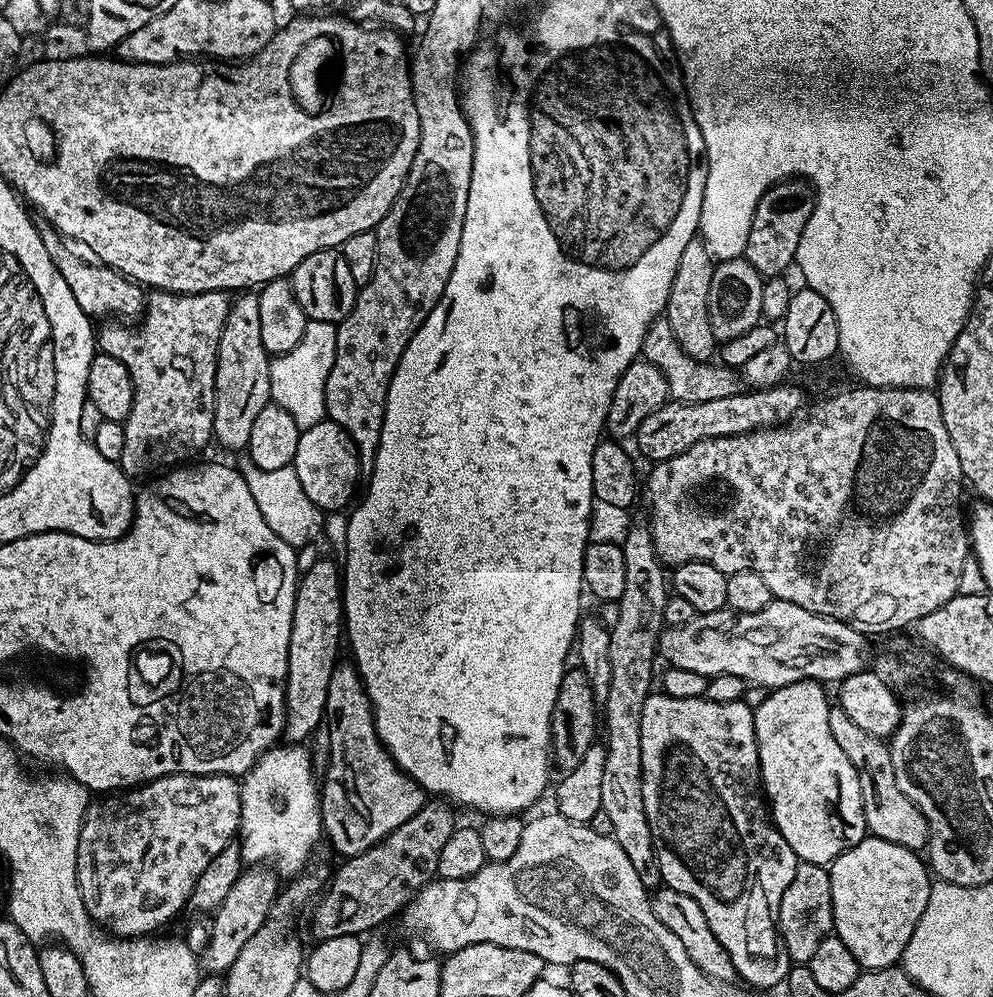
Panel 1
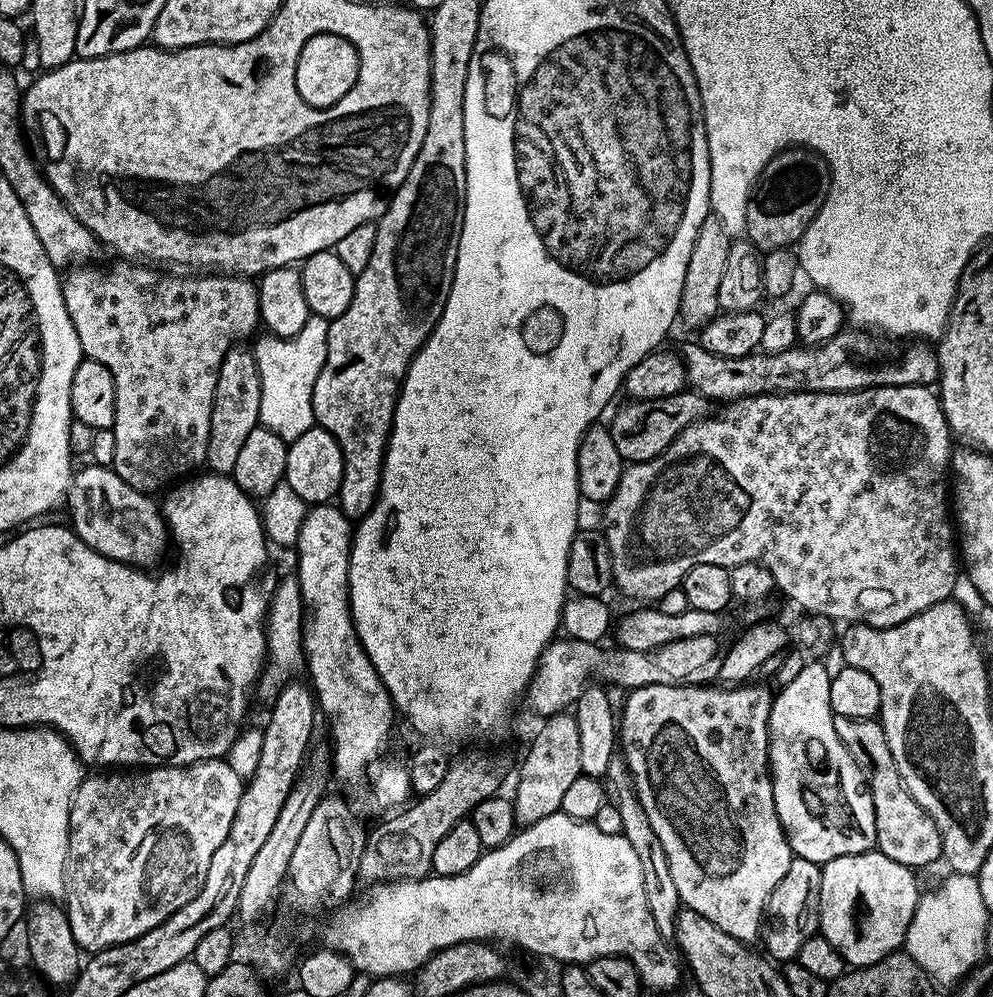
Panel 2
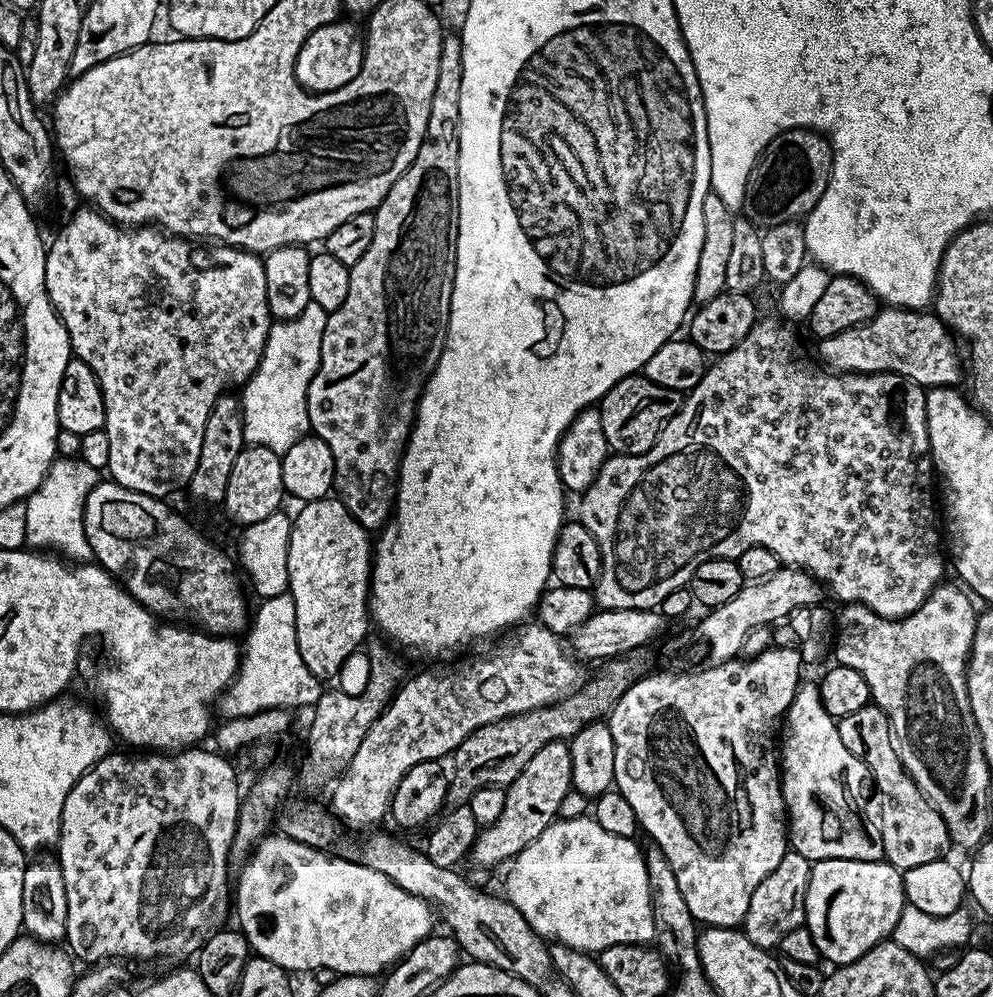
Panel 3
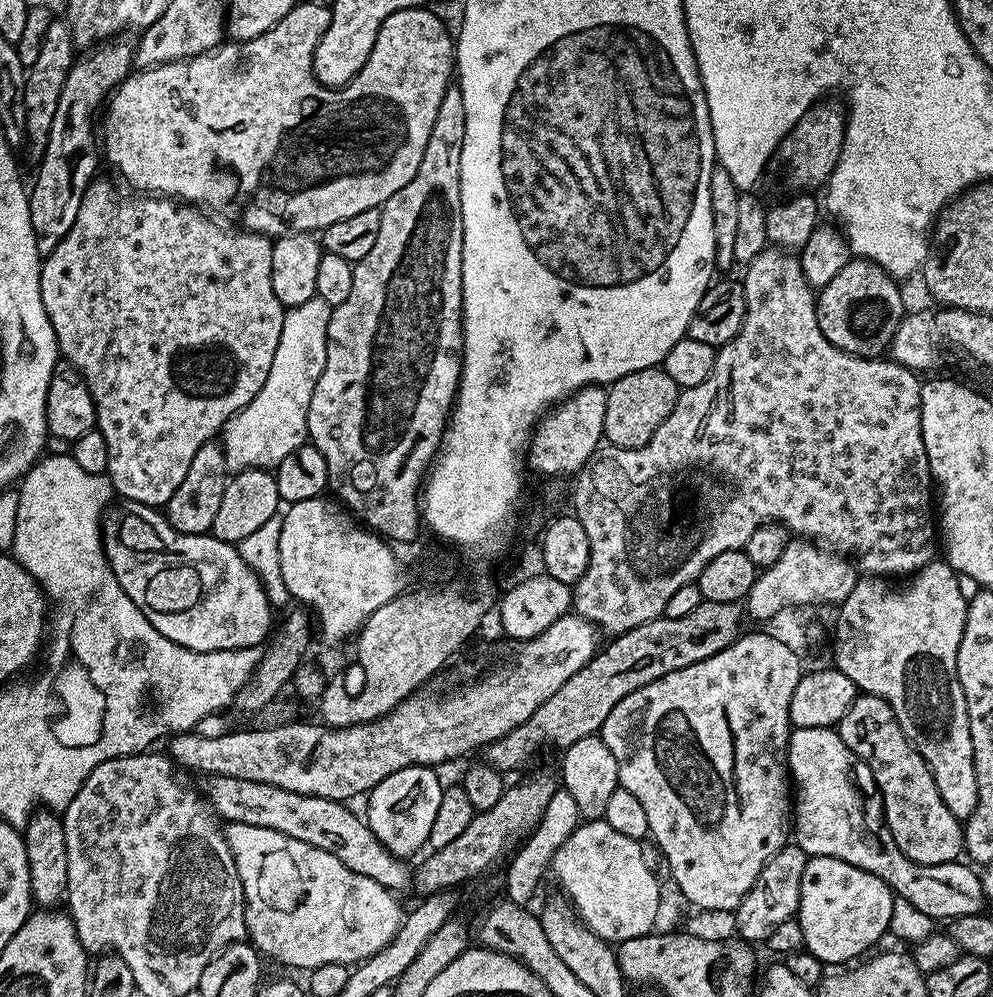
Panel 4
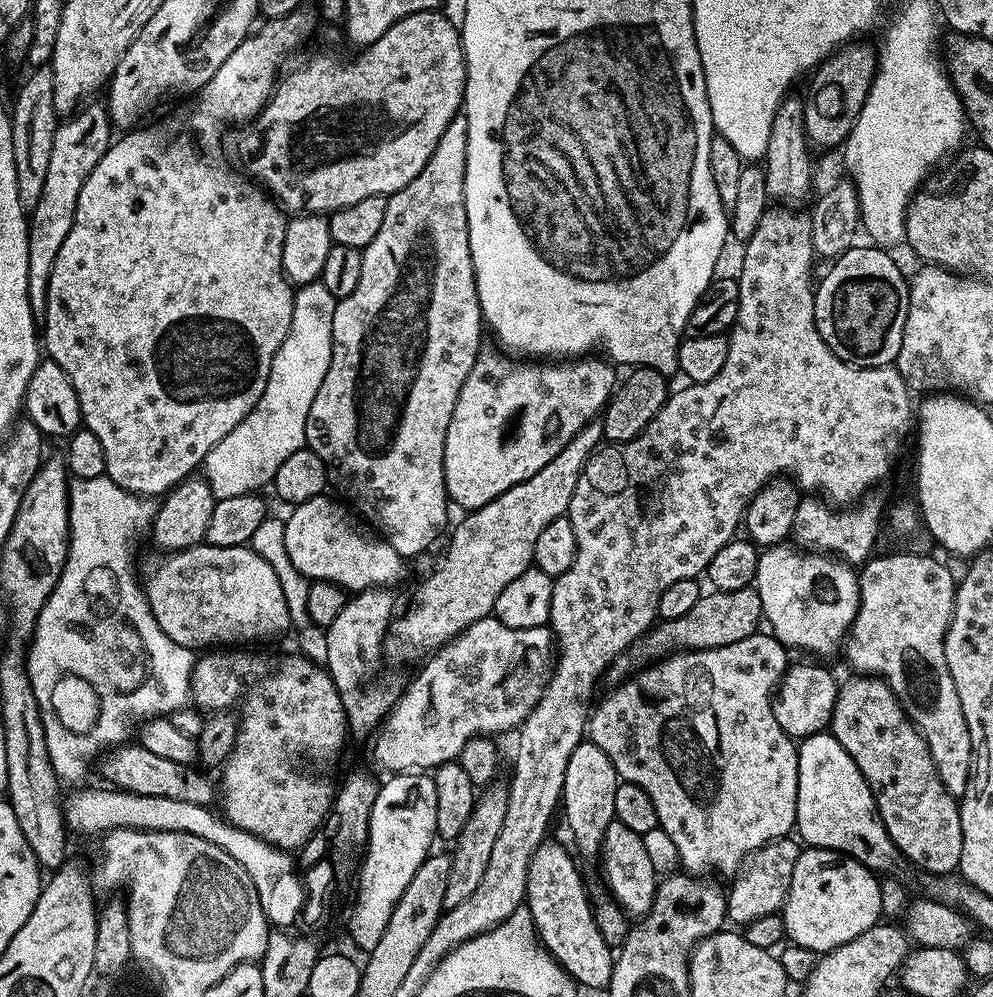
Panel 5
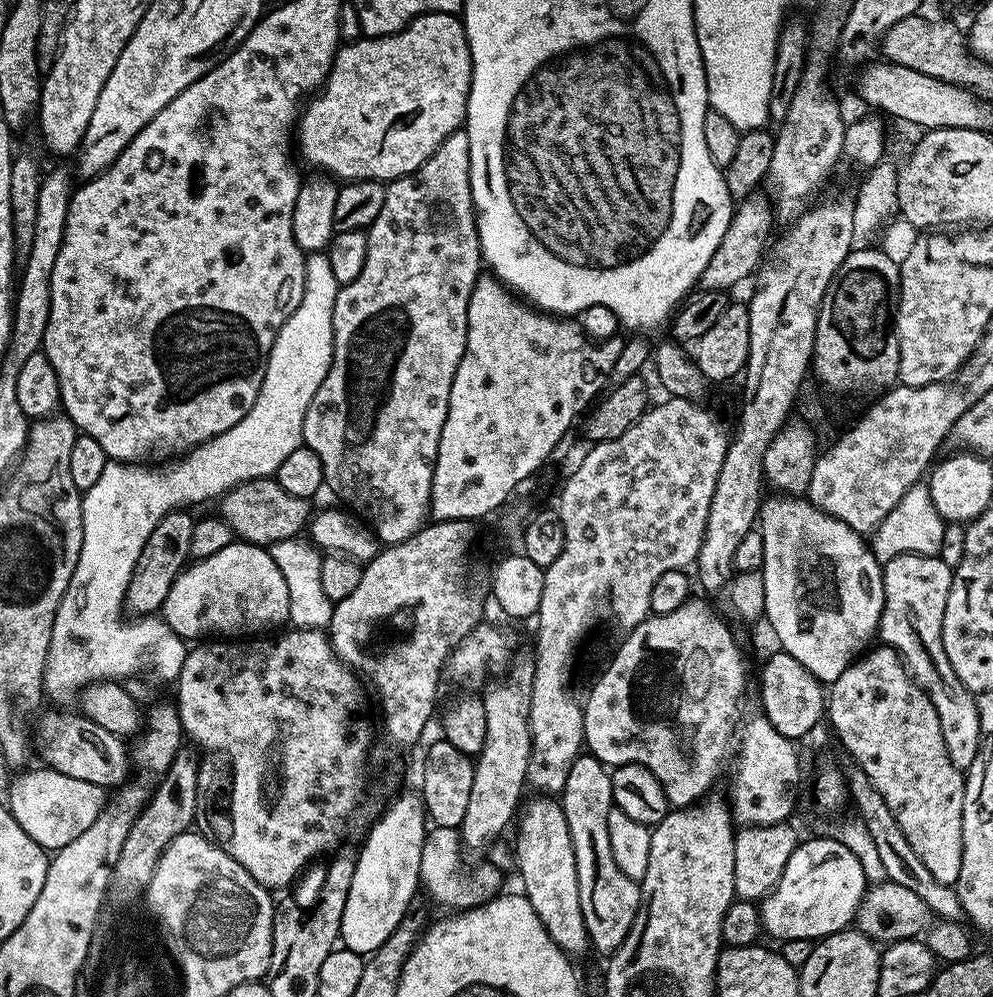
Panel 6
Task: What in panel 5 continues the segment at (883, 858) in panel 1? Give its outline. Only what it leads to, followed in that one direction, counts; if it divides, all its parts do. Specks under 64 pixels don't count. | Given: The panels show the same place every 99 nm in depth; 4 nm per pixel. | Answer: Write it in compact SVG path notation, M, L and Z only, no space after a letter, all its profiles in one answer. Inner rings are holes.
M805 847L794 866L794 874L790 878L790 890L782 909L787 939L793 945L823 954L842 946L843 943L850 942L851 939L858 938L864 930L881 923L880 883L877 873L871 872L866 865L851 860L841 852L831 852L829 848Z

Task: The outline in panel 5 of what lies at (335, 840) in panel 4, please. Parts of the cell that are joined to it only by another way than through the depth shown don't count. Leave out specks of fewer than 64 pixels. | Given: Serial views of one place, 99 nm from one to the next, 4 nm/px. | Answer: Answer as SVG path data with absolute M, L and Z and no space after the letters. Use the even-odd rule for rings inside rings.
M125 742L111 749L99 764L101 774L108 779L105 781L125 792L158 798L178 798L178 802L194 802L205 806L211 805L211 800L215 801L218 796L213 781L211 784L199 767L170 762L170 758L158 758L158 754L150 754L150 750L146 750L139 742Z

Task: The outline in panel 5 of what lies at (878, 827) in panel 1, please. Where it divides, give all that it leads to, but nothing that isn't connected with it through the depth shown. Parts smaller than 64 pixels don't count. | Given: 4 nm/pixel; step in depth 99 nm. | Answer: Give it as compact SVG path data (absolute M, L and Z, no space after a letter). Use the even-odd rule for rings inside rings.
M852 674L848 681L843 681L834 702L830 731L846 750L846 754L854 758L858 770L862 770L862 774L868 779L868 785L876 799L876 809L880 811L882 822L901 857L907 863L909 860L910 863L925 868L928 874L955 873L962 858L960 805L957 797L948 793L946 786L942 786L942 778L938 778L934 758L922 734L909 720L888 683L881 677L863 674Z

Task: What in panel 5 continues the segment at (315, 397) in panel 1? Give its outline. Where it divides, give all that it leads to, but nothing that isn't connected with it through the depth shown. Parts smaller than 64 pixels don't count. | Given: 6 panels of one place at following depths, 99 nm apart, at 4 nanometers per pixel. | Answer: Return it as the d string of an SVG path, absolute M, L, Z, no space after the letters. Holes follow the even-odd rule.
M319 282L301 284L294 292L294 314L290 318L290 330L278 346L278 354L274 354L274 362L270 366L270 378L266 382L266 390L262 398L258 398L256 408L206 454L202 465L203 479L207 480L210 490L217 500L232 498L246 492L259 493L273 483L278 474L278 466L290 458L299 448L306 444L306 418L310 414L310 406L314 397L318 395L318 386L322 386L322 378L326 378L326 370L330 370L332 357L332 331L334 330L334 310L337 298L326 290L326 286Z

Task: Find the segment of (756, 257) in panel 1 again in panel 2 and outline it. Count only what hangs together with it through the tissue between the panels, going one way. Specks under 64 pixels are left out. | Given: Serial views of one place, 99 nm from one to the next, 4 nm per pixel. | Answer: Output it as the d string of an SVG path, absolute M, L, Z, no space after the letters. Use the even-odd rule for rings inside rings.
M784 148L760 172L760 179L746 206L746 239L761 253L775 248L792 248L803 238L814 217L821 215L828 203L832 172L824 157L812 148Z

